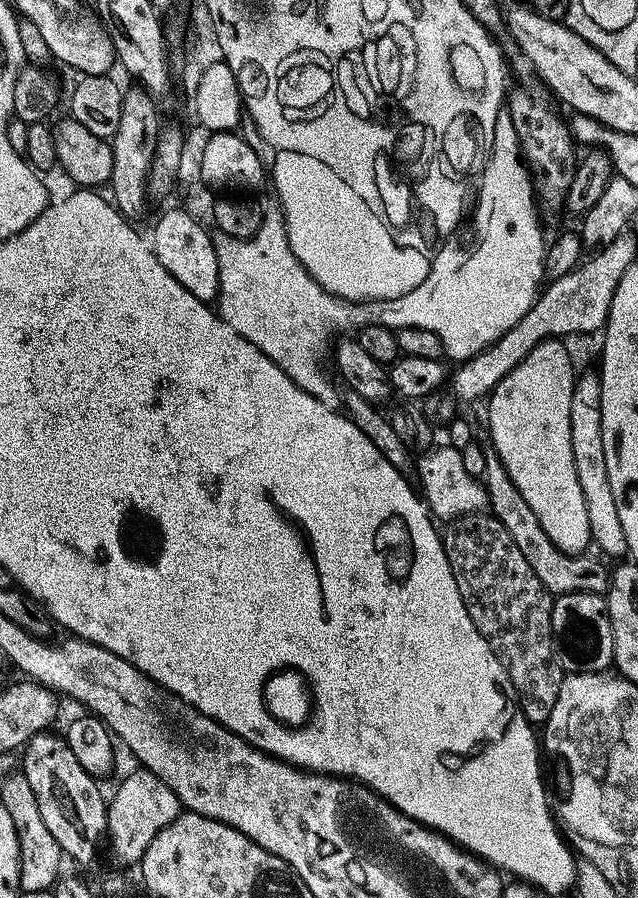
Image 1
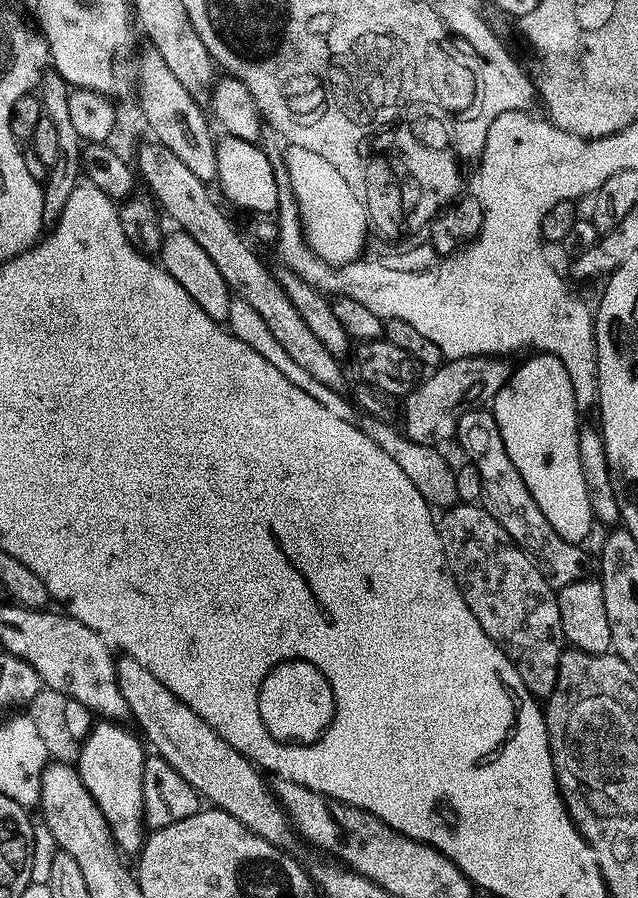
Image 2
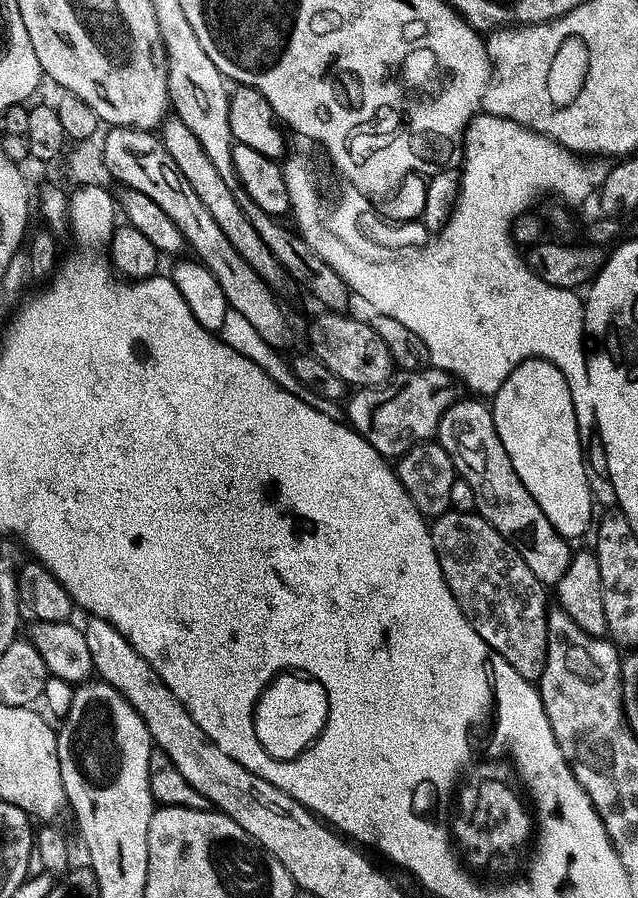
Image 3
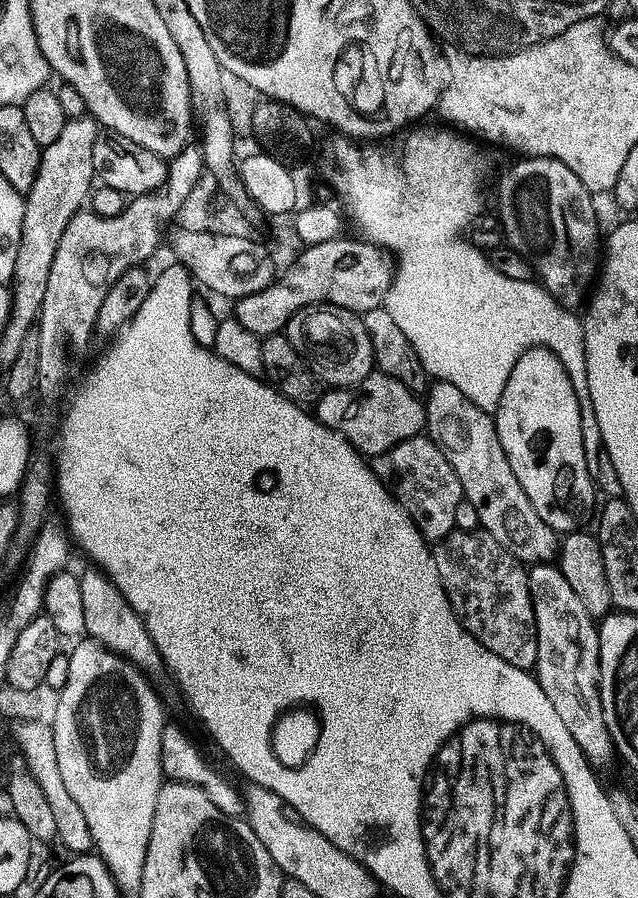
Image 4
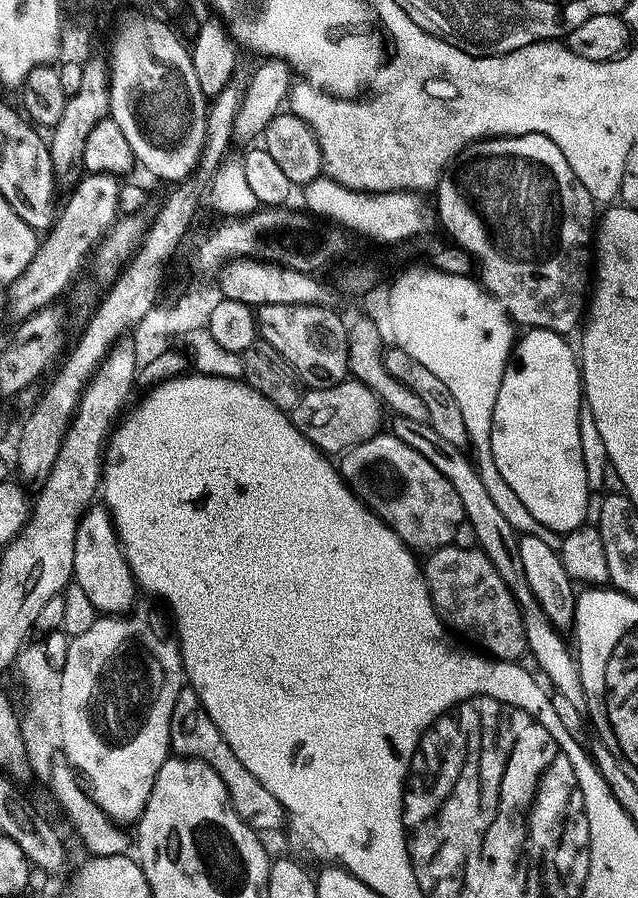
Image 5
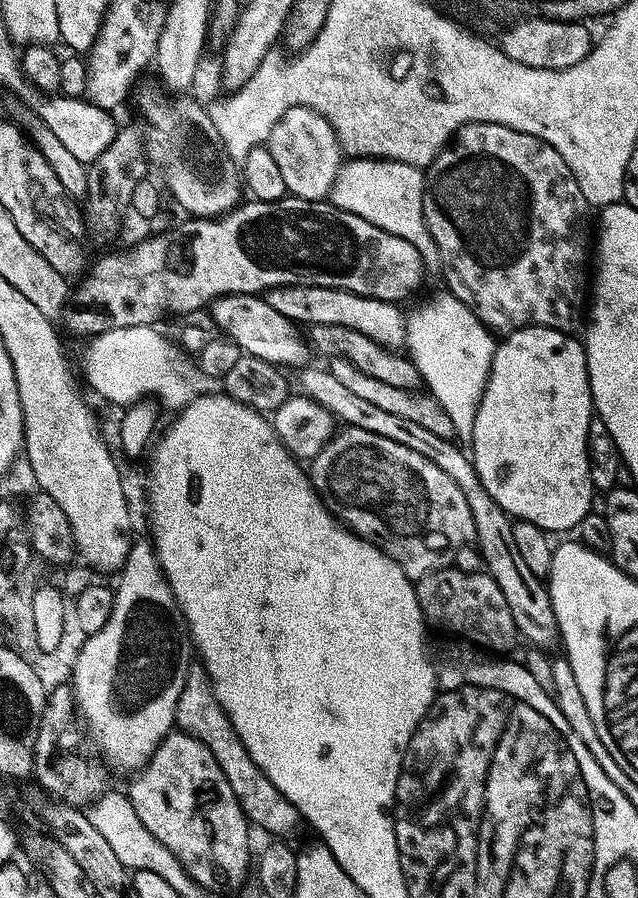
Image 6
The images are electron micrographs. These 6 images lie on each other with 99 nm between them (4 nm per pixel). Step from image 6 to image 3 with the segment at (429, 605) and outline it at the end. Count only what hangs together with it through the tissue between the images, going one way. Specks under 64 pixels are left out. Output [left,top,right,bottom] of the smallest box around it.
[431,512,549,682]

